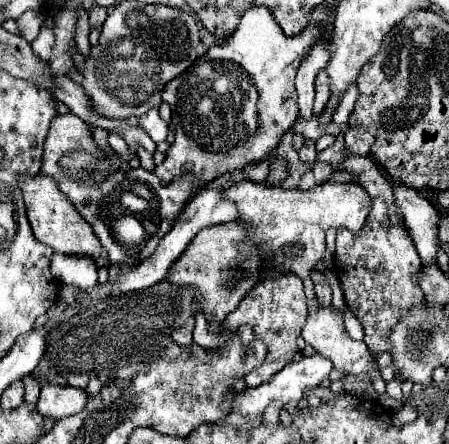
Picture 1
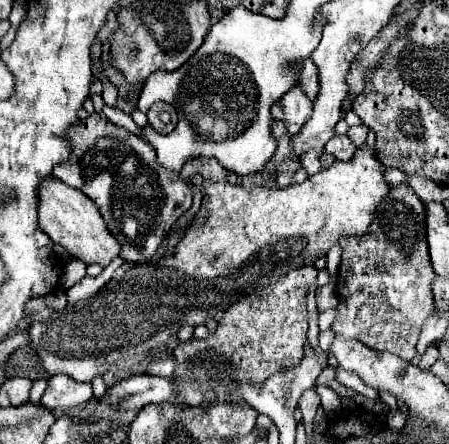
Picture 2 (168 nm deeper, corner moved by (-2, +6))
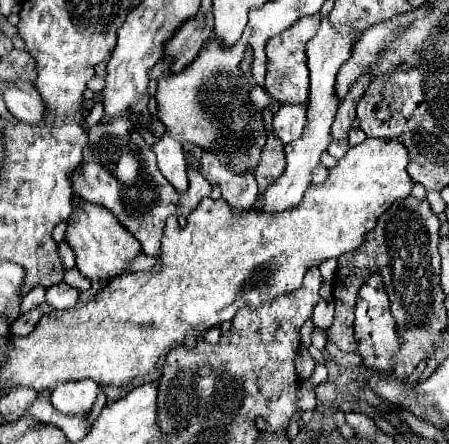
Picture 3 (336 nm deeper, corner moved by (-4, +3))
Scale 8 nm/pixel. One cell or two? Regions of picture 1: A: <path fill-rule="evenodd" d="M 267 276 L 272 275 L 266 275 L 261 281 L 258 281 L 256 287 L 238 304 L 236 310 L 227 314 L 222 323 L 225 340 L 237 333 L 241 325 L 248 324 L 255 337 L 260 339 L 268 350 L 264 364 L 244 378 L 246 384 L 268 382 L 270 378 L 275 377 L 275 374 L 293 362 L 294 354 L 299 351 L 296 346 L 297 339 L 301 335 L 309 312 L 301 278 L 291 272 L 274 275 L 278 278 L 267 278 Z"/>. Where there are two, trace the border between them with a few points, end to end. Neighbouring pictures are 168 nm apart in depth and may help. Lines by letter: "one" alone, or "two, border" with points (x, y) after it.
A: one

